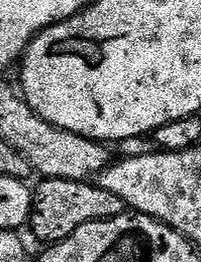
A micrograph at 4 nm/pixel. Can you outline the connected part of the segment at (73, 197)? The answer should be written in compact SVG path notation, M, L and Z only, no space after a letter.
M70 179L41 180L40 186L32 189L32 216L30 230L45 246L56 245L62 239L74 235L78 227L86 227L86 223L105 221L120 217L126 212L126 206L118 195L110 195L99 183L92 181L71 181Z

